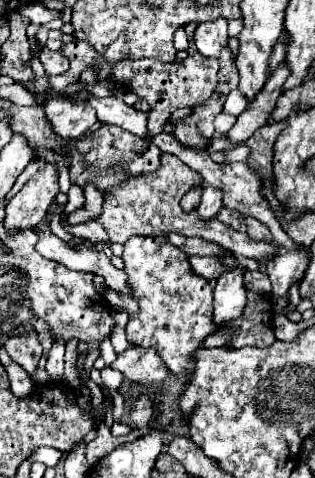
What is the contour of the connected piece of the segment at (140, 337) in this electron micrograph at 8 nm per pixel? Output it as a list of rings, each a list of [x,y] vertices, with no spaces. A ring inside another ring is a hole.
[[[165,236],[129,238],[125,242],[123,260],[129,286],[139,302],[139,314],[131,316],[125,326],[127,340],[141,348],[155,348],[171,370],[169,380],[163,382],[163,396],[157,402],[157,418],[161,424],[167,424],[175,416],[175,402],[179,402],[183,394],[187,372],[193,366],[193,352],[213,330],[213,288],[207,280],[191,274],[187,256],[179,248],[171,246]]]

